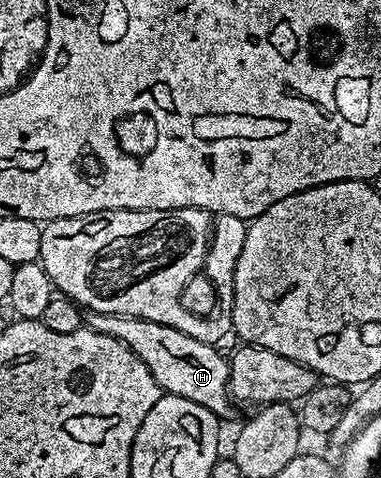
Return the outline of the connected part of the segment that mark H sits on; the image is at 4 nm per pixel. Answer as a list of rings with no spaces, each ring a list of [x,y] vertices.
[[[92,311],[86,316],[85,323],[92,331],[105,333],[124,343],[146,365],[149,373],[153,373],[157,385],[166,394],[185,397],[185,401],[193,401],[209,409],[220,420],[227,421],[230,417],[233,408],[229,387],[231,364],[212,344],[197,341],[197,337],[189,337],[169,325],[134,319],[128,315]]]

